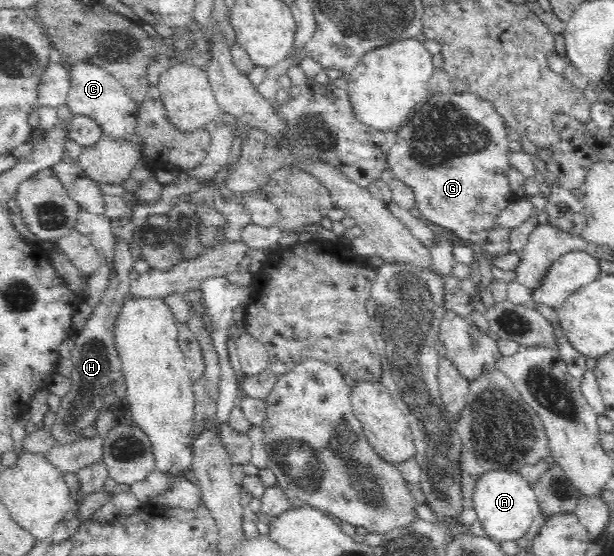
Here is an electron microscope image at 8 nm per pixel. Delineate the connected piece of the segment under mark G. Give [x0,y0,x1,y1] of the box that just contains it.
[388,91,514,247]

